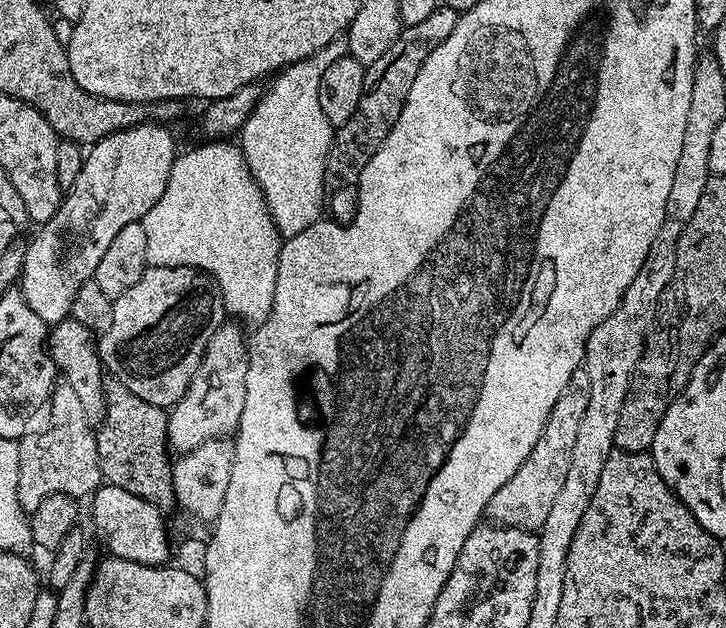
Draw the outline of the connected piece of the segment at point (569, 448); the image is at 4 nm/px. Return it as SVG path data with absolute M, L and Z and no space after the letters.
M582 366L578 370L574 370L566 390L562 390L558 402L554 402L554 410L542 430L534 450L530 450L526 462L522 462L522 466L518 466L514 478L510 478L510 482L506 482L506 486L502 486L502 490L498 490L498 494L494 494L494 498L490 498L486 513L489 521L503 524L506 528L521 528L527 532L536 532L542 526L542 522L546 522L546 518L550 514L550 506L554 503L554 497L562 490L562 482L566 482L566 470L570 470L570 454L574 454L574 442L578 439L578 426L582 423L582 417L586 415L586 406L589 402L590 374L586 374L586 370Z

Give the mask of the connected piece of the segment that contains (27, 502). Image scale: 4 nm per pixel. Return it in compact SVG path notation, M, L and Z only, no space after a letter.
M67 382L57 383L53 387L50 403L46 408L47 412L48 428L42 429L41 432L29 431L18 441L20 445L18 450L18 502L29 514L38 510L38 502L42 502L42 498L48 498L50 494L88 498L102 483L93 421L89 420L86 410L82 410L81 400L76 397L74 389Z

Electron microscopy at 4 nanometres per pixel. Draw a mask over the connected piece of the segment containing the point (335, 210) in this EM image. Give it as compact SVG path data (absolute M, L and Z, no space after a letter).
M438 6L434 10L434 14L428 15L424 21L401 27L400 36L392 43L390 50L386 50L386 54L382 54L382 58L378 58L378 62L367 65L362 98L358 102L354 114L350 114L350 122L335 129L332 145L326 158L326 174L324 175L326 212L337 224L352 223L358 210L360 175L366 162L370 162L370 158L374 158L378 146L382 146L382 142L386 142L386 134L390 134L394 122L398 122L398 114L402 114L402 106L406 106L406 94L410 94L410 85L413 84L414 78L418 78L418 70L422 70L422 62L426 62L426 58L430 58L430 54L435 48L442 42L446 42L446 38L450 38L450 30L454 30L457 15L454 8Z

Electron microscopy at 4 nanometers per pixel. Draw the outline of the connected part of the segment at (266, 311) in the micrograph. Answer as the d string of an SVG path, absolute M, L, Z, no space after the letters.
M204 143L208 144L192 148L189 152L181 151L177 155L166 182L166 190L162 190L162 198L158 198L158 202L154 202L154 206L150 206L144 215L146 258L153 268L196 268L200 272L207 272L220 287L225 313L245 325L259 326L266 322L274 306L274 282L278 278L282 237L268 212L262 190L246 166L239 143Z

